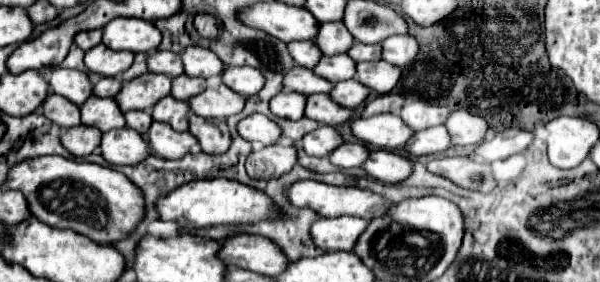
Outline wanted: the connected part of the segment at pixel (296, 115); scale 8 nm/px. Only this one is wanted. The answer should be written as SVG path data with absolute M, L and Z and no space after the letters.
M281 90L277 96L271 98L269 108L279 118L299 120L303 116L303 110L305 110L305 96L295 94L291 90Z

